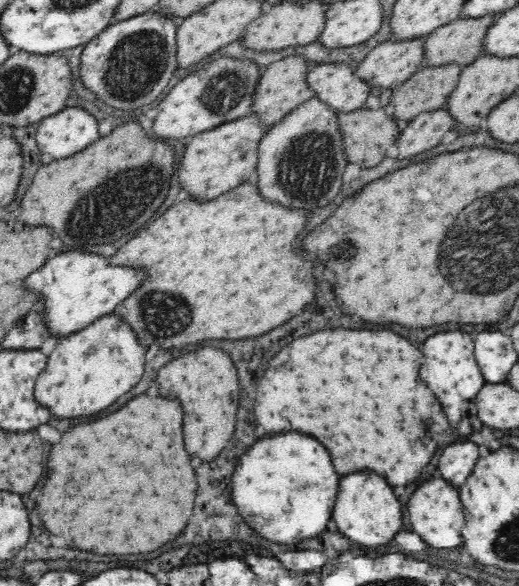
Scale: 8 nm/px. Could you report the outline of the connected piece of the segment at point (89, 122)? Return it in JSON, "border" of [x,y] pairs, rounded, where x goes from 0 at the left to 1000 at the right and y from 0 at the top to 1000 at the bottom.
{"border":[[[125,184],[75,208],[71,246],[102,270],[129,270],[191,239],[191,208],[160,184]]]}

